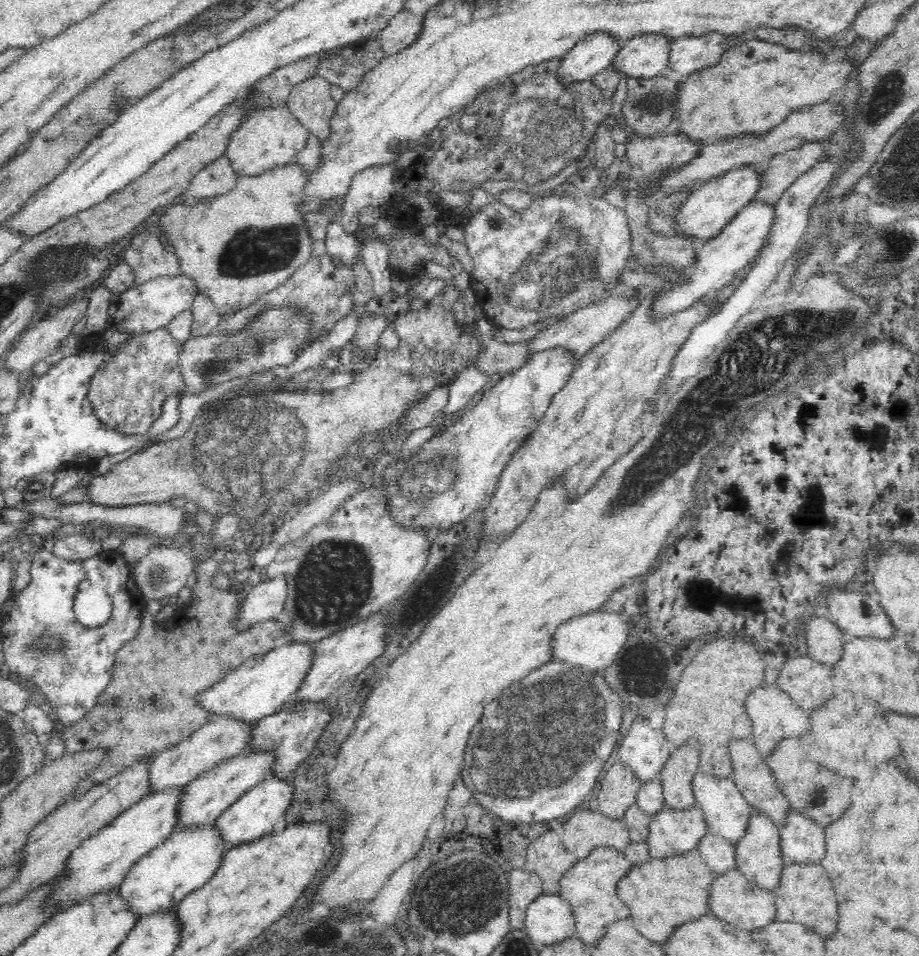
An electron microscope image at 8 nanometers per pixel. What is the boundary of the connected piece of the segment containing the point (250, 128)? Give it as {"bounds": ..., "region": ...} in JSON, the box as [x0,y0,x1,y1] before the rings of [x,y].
{"bounds":[225,101,310,176],"region":[[[281,101],[277,107],[252,110],[234,133],[225,154],[237,173],[248,176],[294,162],[298,152],[306,148],[310,135],[300,119],[290,111],[286,101]]]}

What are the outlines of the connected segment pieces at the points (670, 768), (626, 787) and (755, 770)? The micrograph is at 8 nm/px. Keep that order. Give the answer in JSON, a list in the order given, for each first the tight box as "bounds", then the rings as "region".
[{"bounds":[657,741,699,809],"region":[[[688,741],[671,750],[657,779],[663,793],[663,804],[674,809],[694,805],[692,777],[699,770],[699,745]]]},{"bounds":[592,761,641,816],"region":[[[617,761],[597,780],[592,806],[606,815],[622,816],[634,804],[641,783],[629,765]]]},{"bounds":[727,738,790,826],"region":[[[731,738],[727,744],[728,754],[731,760],[731,777],[742,793],[742,796],[747,800],[747,803],[752,808],[764,810],[767,816],[778,826],[785,824],[787,812],[790,809],[789,801],[786,796],[777,787],[775,777],[773,776],[772,769],[770,769],[765,758],[761,756],[758,749],[748,739],[735,739]]]}]

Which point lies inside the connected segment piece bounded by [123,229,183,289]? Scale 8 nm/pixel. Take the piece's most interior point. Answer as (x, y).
(145, 253)

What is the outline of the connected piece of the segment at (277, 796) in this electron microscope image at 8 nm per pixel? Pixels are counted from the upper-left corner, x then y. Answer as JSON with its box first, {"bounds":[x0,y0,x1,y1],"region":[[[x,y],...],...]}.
{"bounds":[213,776,298,847],"region":[[[270,776],[239,796],[234,804],[225,808],[224,812],[221,812],[221,815],[213,822],[213,830],[217,832],[217,836],[226,847],[250,844],[274,832],[273,826],[285,817],[286,809],[292,802],[293,792],[297,788],[298,786],[289,783],[286,779],[278,780]]]}

